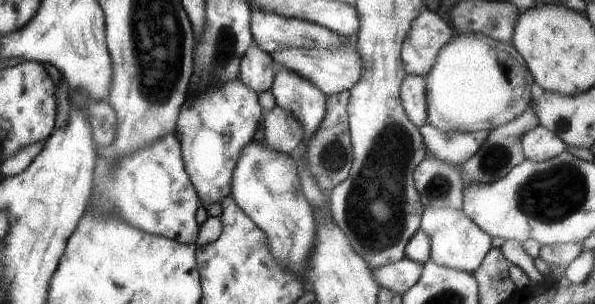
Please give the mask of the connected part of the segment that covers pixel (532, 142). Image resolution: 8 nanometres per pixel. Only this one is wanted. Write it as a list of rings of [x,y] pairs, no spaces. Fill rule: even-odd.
[[[539,124],[523,135],[521,143],[524,157],[537,162],[559,155],[568,146],[555,132]]]

